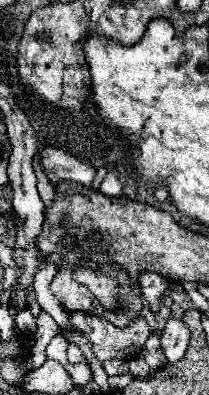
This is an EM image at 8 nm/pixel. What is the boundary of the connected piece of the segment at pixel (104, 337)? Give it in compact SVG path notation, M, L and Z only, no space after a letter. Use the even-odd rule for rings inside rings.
M83 311L71 312L69 322L93 343L93 351L99 357L99 361L133 359L141 353L151 333L151 327L143 317L125 329L117 329L109 321Z

